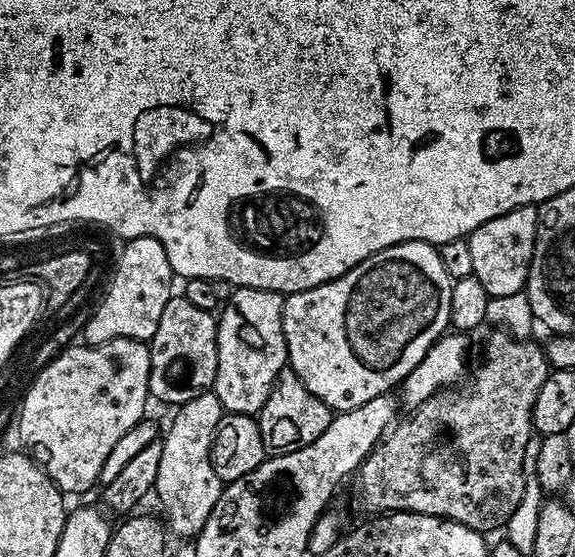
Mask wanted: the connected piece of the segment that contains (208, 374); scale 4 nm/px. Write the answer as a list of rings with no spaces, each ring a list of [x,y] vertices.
[[[173,296],[158,320],[158,332],[150,340],[150,376],[148,392],[153,399],[171,408],[185,406],[194,396],[209,393],[215,387],[218,372],[217,315],[197,308],[183,296]]]

